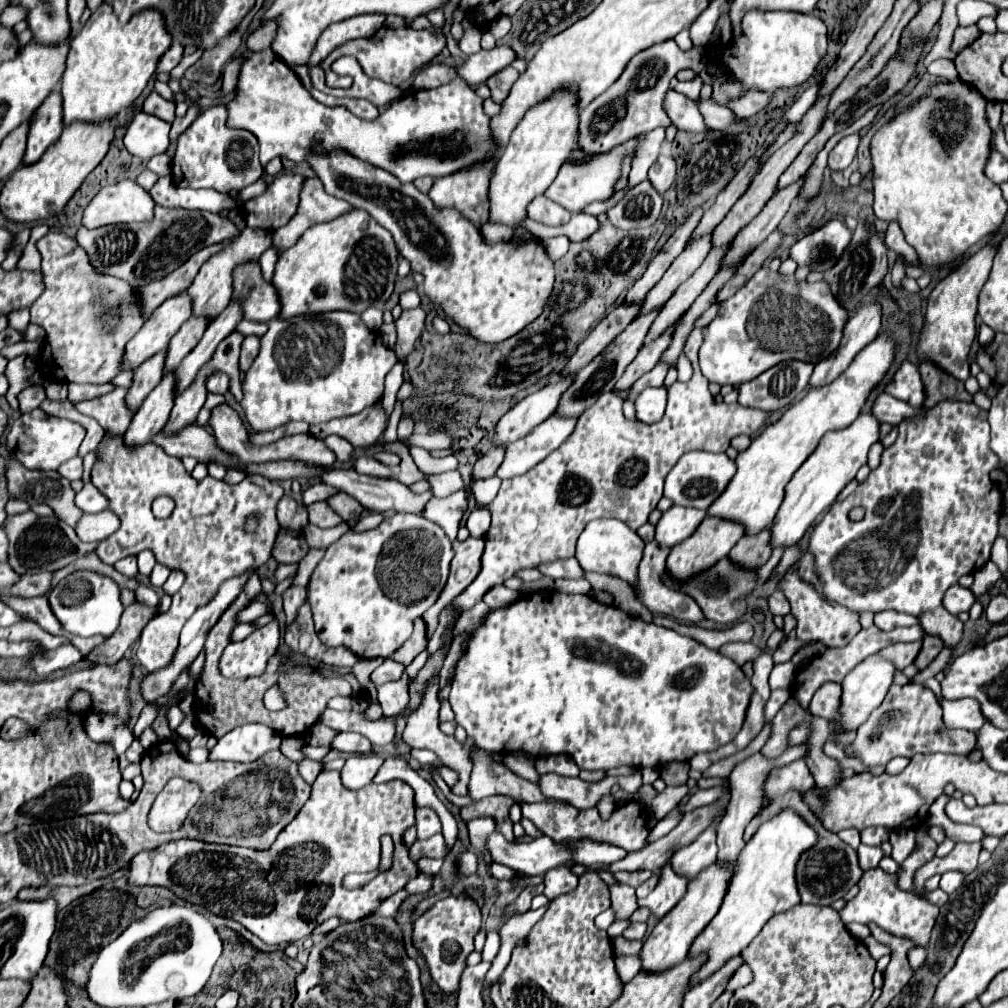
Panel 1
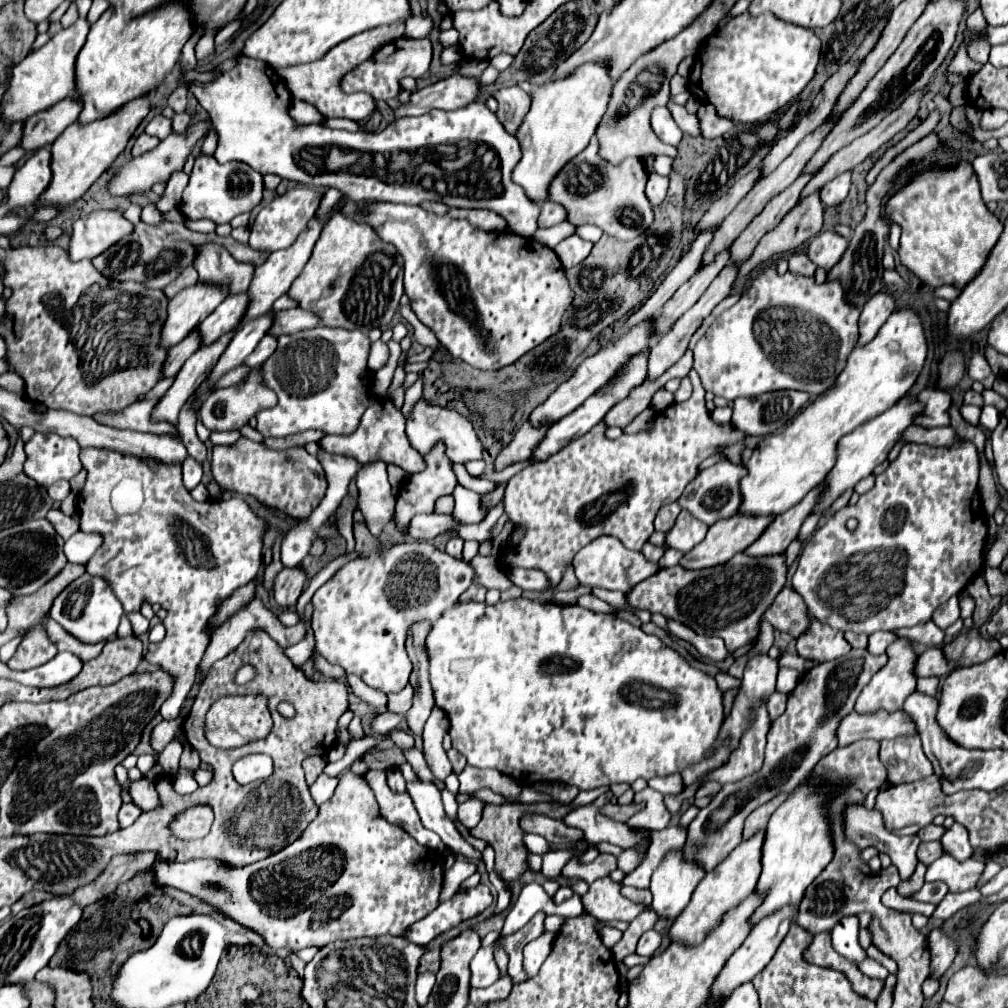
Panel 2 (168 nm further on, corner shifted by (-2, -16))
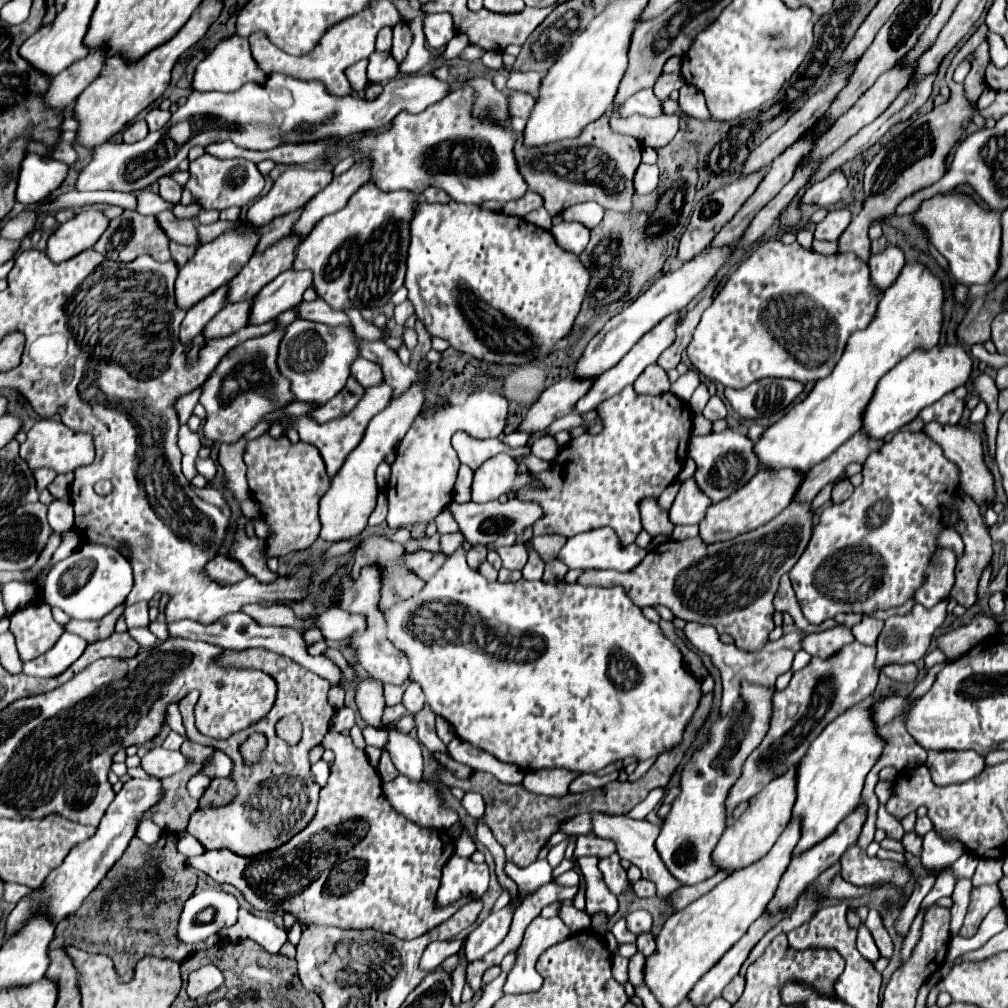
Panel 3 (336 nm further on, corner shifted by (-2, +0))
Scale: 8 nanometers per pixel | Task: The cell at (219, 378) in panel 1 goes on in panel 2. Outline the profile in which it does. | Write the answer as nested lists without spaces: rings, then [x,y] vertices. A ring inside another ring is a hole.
[[[261,366],[253,368],[249,372],[249,376],[229,388],[223,390],[215,390],[211,392],[211,396],[205,400],[201,412],[199,412],[199,420],[205,424],[205,428],[209,428],[211,432],[229,432],[229,430],[241,430],[245,424],[249,424],[249,420],[259,414],[261,410],[273,408],[277,404],[277,396],[273,390],[269,390],[263,384],[263,372]]]

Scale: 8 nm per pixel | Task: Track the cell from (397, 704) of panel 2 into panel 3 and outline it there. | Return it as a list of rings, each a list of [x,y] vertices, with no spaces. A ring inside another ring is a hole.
[[[411,680],[407,684],[407,690],[403,694],[403,700],[401,704],[407,708],[407,712],[417,712],[423,708],[425,704],[425,696],[423,696],[423,690],[419,688],[419,684],[415,684],[415,680]]]

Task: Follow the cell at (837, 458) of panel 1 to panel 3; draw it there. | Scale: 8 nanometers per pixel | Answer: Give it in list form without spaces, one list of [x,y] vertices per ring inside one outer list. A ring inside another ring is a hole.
[[[935,346],[929,352],[917,350],[905,360],[901,360],[875,388],[871,404],[863,412],[861,432],[867,438],[883,440],[889,432],[897,432],[901,426],[909,424],[925,406],[931,406],[943,398],[953,388],[965,384],[971,376],[973,360],[961,346]]]

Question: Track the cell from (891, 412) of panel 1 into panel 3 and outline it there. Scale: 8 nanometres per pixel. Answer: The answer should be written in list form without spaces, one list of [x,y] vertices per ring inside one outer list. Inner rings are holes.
[[[929,422],[925,424],[923,432],[927,432],[927,436],[931,436],[945,452],[945,456],[955,462],[961,470],[961,490],[973,498],[973,502],[979,506],[979,508],[989,508],[993,506],[993,500],[995,500],[995,478],[993,478],[993,472],[991,468],[987,466],[985,462],[985,450],[983,450],[983,434],[981,432],[975,432],[971,430],[969,426],[961,426],[961,424],[937,424],[937,422]]]

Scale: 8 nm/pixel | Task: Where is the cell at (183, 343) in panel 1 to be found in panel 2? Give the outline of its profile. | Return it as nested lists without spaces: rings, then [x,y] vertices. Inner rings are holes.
[[[241,292],[241,294],[231,294],[223,300],[223,304],[219,304],[199,326],[199,332],[201,332],[201,338],[203,338],[203,344],[209,344],[211,340],[231,332],[233,328],[239,326],[241,318],[245,316],[247,312],[247,304],[249,304],[249,298],[247,298],[247,292]]]

